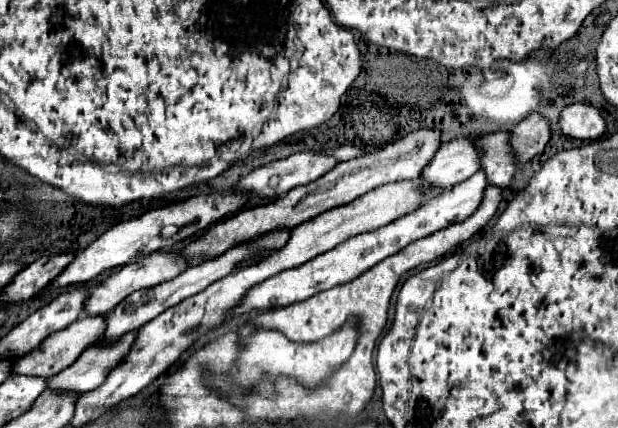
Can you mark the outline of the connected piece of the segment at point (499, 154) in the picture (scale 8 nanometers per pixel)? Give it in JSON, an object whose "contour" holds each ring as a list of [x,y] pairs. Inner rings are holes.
{"contour":[[[495,132],[483,138],[483,142],[477,140],[479,148],[483,150],[481,168],[487,172],[489,184],[495,186],[511,186],[515,172],[519,168],[517,160],[513,158],[513,146],[509,144],[511,134],[509,132]]]}

